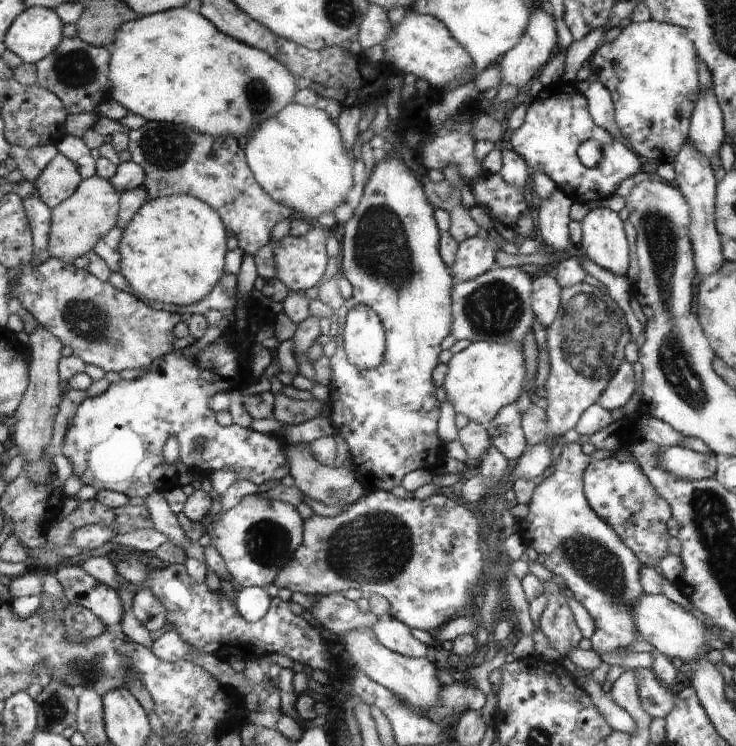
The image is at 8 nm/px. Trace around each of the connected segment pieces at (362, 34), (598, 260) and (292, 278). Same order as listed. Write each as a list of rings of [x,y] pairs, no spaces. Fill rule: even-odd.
[[[370,4],[366,18],[362,20],[361,29],[358,30],[357,49],[367,50],[378,44],[384,44],[391,30],[388,13],[384,12],[380,6]]]
[[[599,206],[588,211],[582,223],[580,249],[601,268],[619,276],[628,270],[628,240],[622,220],[612,209]]]
[[[313,223],[310,230],[302,236],[292,236],[290,233],[282,240],[274,241],[272,252],[274,254],[274,264],[276,264],[276,278],[289,288],[290,291],[305,293],[306,290],[314,288],[320,284],[326,272],[326,232],[324,228],[318,228],[317,223]]]

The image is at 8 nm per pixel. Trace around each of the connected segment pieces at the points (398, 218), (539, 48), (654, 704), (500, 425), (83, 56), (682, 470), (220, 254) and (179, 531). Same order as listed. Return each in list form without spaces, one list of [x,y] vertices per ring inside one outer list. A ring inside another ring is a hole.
[[[388,144],[380,151],[380,157],[372,174],[367,178],[364,186],[361,188],[360,199],[354,205],[354,216],[348,220],[344,225],[344,237],[342,238],[342,249],[340,249],[339,257],[339,275],[346,278],[350,284],[352,284],[353,293],[350,300],[345,300],[342,306],[335,311],[338,316],[339,326],[342,328],[345,325],[347,312],[353,307],[358,305],[366,305],[368,308],[372,308],[378,315],[380,322],[382,323],[385,334],[385,350],[384,360],[380,366],[376,368],[366,368],[366,370],[360,370],[356,368],[343,349],[343,338],[339,334],[336,339],[336,351],[331,357],[332,376],[330,387],[332,389],[331,401],[326,403],[330,409],[328,418],[332,423],[332,428],[335,430],[335,435],[339,434],[346,440],[349,446],[350,458],[348,464],[354,467],[352,472],[357,482],[364,486],[364,492],[370,493],[378,490],[386,490],[390,493],[392,488],[401,484],[402,478],[406,477],[406,474],[418,470],[418,468],[429,469],[431,472],[440,470],[444,466],[444,461],[447,459],[447,452],[443,441],[440,440],[436,428],[438,428],[438,412],[440,412],[440,402],[436,398],[436,388],[434,388],[434,382],[432,382],[432,372],[434,368],[438,366],[438,354],[440,354],[440,344],[442,340],[450,334],[450,330],[453,330],[452,326],[452,311],[453,300],[450,300],[450,292],[452,290],[452,280],[448,276],[448,270],[446,270],[446,264],[441,257],[440,247],[438,246],[438,238],[440,238],[440,232],[436,228],[436,220],[434,220],[434,212],[432,212],[432,204],[428,202],[426,194],[424,194],[424,188],[422,184],[418,182],[416,176],[410,174],[410,170],[406,168],[404,160],[393,154],[393,146]]]
[[[542,8],[534,10],[522,40],[498,63],[502,74],[500,84],[524,88],[544,68],[556,46],[554,26],[554,18],[548,12]]]
[[[634,668],[638,682],[638,696],[642,708],[651,718],[664,718],[676,706],[677,694],[668,692],[664,684],[650,672],[652,668]]]
[[[513,403],[502,408],[497,416],[490,421],[487,429],[491,444],[508,460],[520,458],[528,446],[521,420],[522,414],[516,408],[516,403]]]
[[[65,38],[62,46],[54,50],[48,58],[38,62],[38,85],[54,91],[62,102],[66,103],[68,114],[82,112],[97,113],[100,104],[111,98],[113,87],[110,84],[112,74],[112,48],[98,47],[82,38]]]
[[[674,446],[666,450],[658,450],[658,462],[664,470],[670,470],[676,478],[684,480],[710,479],[715,476],[718,468],[718,457],[704,456],[691,449]]]
[[[191,194],[148,199],[125,230],[121,274],[142,300],[192,306],[206,298],[224,270],[226,230],[221,215]]]
[[[159,490],[154,492],[150,498],[147,499],[147,506],[152,513],[152,518],[156,524],[156,529],[164,534],[168,534],[168,538],[178,544],[178,546],[184,547],[184,544],[188,544],[188,534],[186,530],[182,528],[178,516],[174,514],[170,502],[165,496],[164,491]]]

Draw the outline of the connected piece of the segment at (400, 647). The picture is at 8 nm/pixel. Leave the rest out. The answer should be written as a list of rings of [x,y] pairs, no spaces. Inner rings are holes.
[[[387,616],[378,619],[374,624],[373,632],[380,644],[394,652],[416,658],[428,654],[428,647],[412,635],[406,624],[396,618]]]

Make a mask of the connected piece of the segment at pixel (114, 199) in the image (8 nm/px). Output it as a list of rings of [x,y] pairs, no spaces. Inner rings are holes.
[[[98,175],[84,179],[78,192],[53,210],[54,230],[50,238],[52,257],[73,263],[80,256],[89,255],[95,250],[120,220],[120,194],[111,181]]]

